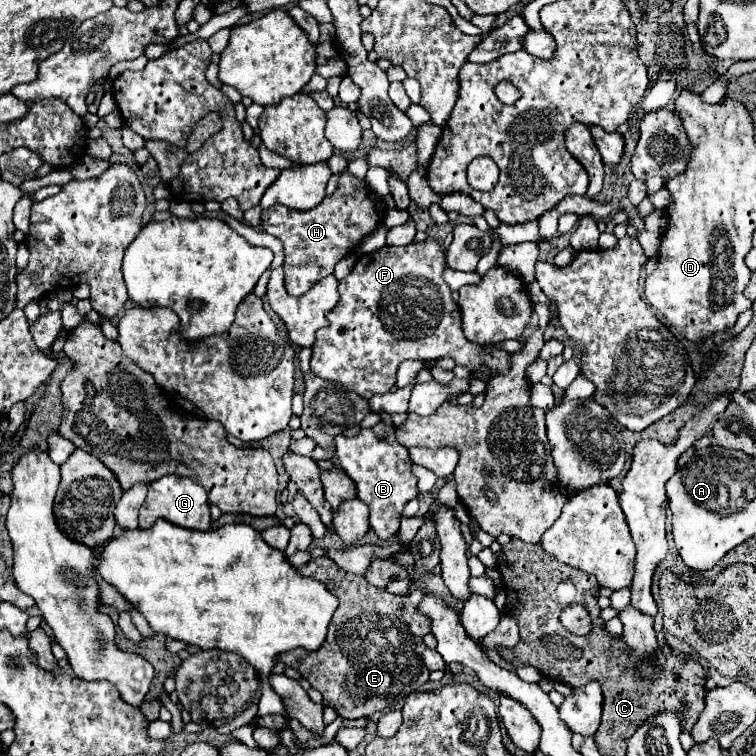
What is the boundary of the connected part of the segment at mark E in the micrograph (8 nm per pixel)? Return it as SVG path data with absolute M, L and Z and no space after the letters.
M329 557L311 559L305 567L299 567L299 573L323 581L337 595L339 607L319 651L295 649L283 653L279 659L287 667L297 669L313 689L321 691L323 705L333 707L343 719L361 719L373 713L401 709L405 697L429 681L429 671L421 659L421 653L427 649L423 637L429 633L429 621L417 611L425 589L413 583L411 595L391 595L369 585L363 575L339 569Z

